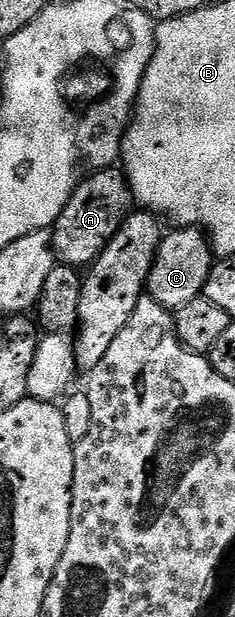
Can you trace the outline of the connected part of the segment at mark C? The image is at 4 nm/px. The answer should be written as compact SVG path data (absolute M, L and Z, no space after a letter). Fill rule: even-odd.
M196 227L170 230L162 236L162 244L146 282L146 291L149 298L173 313L180 309L180 305L188 305L188 301L199 298L205 292L208 273L214 268L216 256L205 231Z

